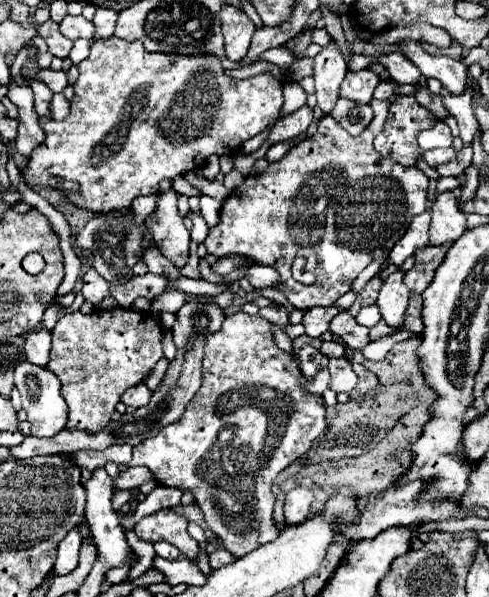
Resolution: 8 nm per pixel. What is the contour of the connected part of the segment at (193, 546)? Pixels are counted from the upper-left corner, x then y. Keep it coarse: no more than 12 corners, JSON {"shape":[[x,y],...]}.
{"shape":[[172,509],[144,517],[134,533],[148,543],[166,541],[190,561],[200,547]]}

